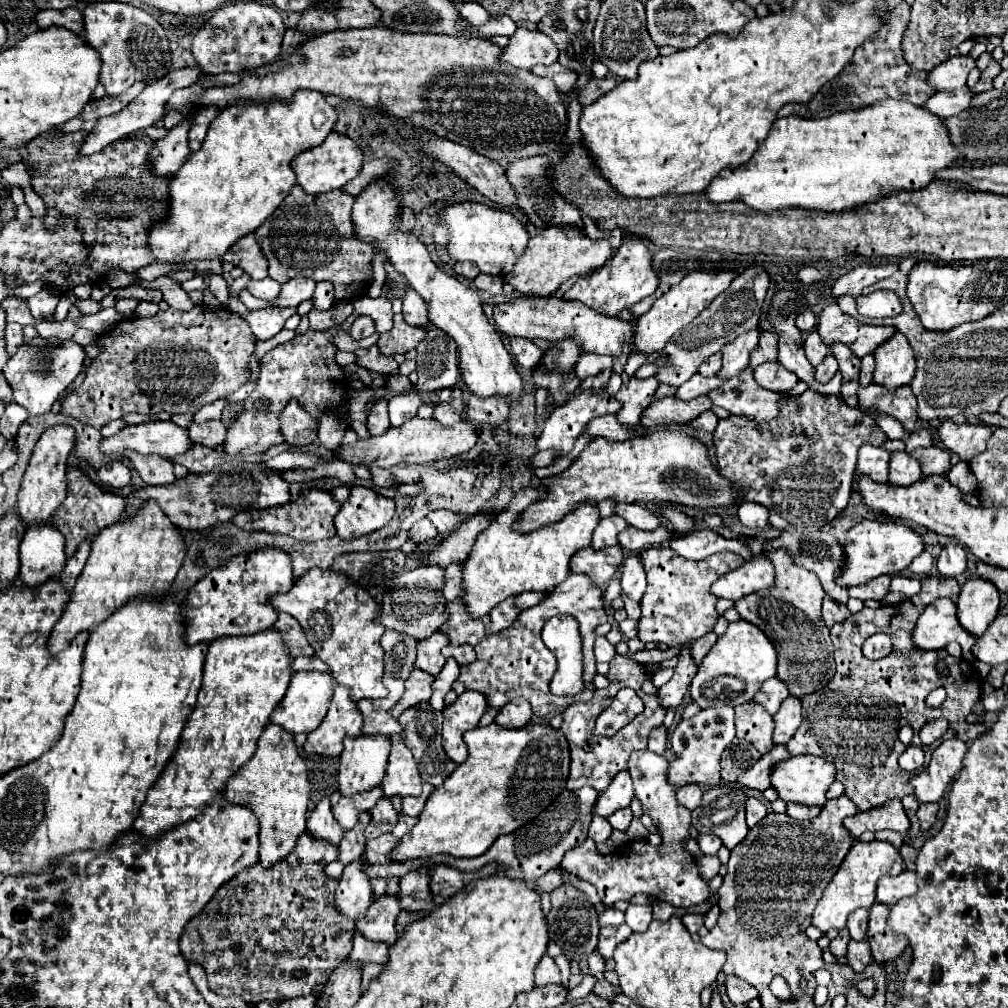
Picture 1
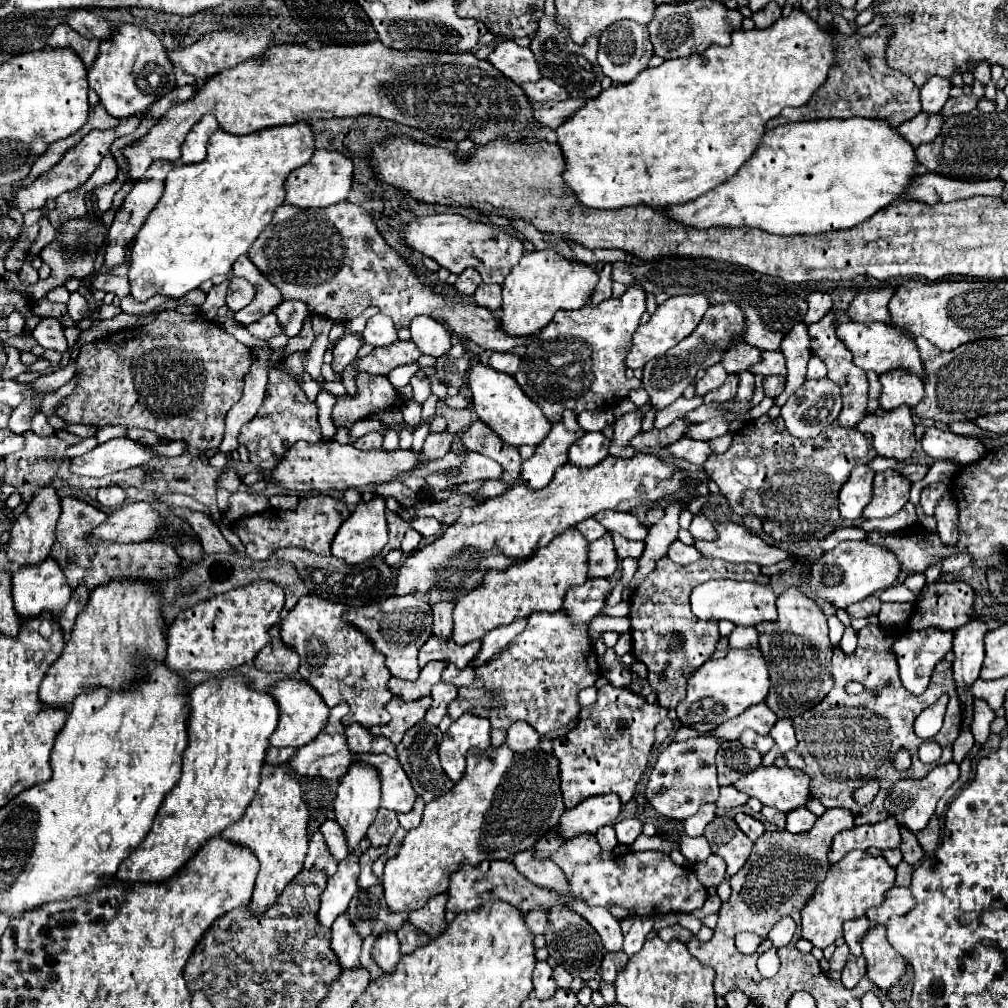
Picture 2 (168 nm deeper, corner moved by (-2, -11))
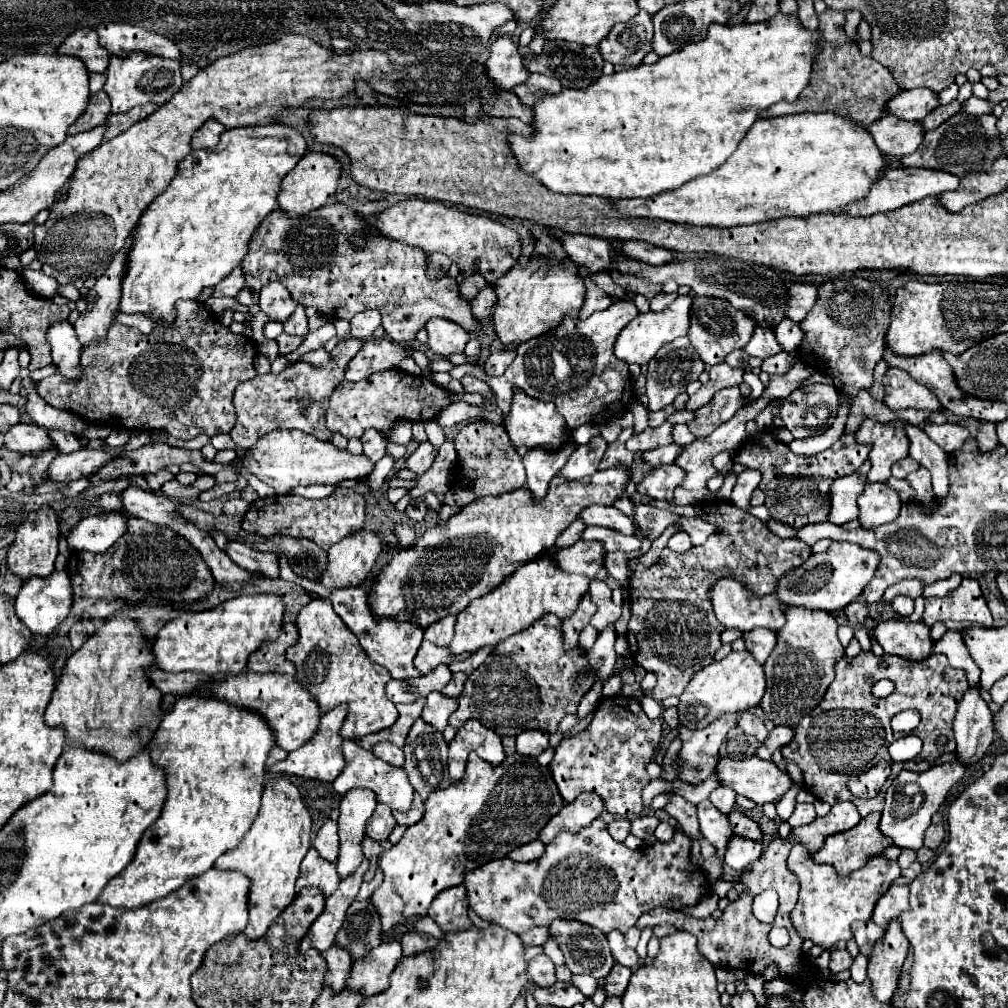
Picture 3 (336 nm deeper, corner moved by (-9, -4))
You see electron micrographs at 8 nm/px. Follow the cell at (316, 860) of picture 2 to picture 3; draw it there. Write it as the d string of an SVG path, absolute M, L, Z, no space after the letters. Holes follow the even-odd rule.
M311 847L301 863L301 875L297 879L297 893L303 887L317 887L329 897L337 885L339 885L339 875L337 875L337 865L331 861L325 861L315 847Z

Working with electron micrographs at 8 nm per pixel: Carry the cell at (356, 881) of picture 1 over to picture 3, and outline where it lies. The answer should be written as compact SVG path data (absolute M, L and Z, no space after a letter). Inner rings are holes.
M331 945L331 949L327 949L323 955L329 965L329 973L325 975L325 985L333 987L335 991L343 991L351 975L353 955L339 945Z

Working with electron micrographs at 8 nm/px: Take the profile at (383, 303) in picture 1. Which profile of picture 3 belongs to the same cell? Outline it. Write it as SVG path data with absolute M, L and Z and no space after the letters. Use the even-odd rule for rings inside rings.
M379 311L357 313L351 319L351 335L357 339L369 339L369 337L373 337L373 331L379 325L381 325L381 313Z

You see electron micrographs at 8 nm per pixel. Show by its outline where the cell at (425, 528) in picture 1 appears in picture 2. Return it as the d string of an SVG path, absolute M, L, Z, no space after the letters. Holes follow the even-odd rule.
M410 528L410 530L406 532L404 540L402 540L402 552L404 552L404 554L410 554L410 552L414 552L414 550L418 548L420 540L422 540L422 536L420 536L416 530L412 530L412 528Z

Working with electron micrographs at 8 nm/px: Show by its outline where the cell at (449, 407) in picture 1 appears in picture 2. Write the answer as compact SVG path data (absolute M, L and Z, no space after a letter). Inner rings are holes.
M440 432L440 434L428 434L424 446L422 446L422 456L426 456L426 460L436 460L442 458L450 452L452 444L454 444L454 434L448 432Z

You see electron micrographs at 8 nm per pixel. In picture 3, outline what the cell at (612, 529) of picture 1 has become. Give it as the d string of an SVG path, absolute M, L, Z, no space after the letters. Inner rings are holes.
M577 541L571 547L559 549L557 563L569 573L587 573L587 577L595 579L605 567L605 549L601 541Z

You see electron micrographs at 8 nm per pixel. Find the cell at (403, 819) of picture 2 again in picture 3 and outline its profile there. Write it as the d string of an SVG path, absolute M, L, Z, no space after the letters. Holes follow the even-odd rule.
M415 793L415 799L413 799L411 809L405 811L405 813L393 811L393 817L397 819L397 823L403 823L403 825L411 827L413 823L417 823L417 821L423 817L423 813L425 813L425 803L423 803L423 799L419 797L419 793Z

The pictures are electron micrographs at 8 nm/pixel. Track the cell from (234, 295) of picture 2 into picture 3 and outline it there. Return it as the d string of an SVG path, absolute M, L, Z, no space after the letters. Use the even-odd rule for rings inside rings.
M237 267L233 269L233 273L229 273L229 277L225 277L225 281L221 281L221 285L215 285L213 297L237 297L243 287L245 287L245 273L243 267Z

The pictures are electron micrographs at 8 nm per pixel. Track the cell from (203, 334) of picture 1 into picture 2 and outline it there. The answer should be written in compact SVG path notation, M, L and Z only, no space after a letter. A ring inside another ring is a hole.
M174 310L160 312L150 324L126 328L84 344L76 372L80 376L74 392L56 408L56 414L68 424L88 426L126 426L156 432L160 438L182 440L186 452L200 456L208 448L218 448L224 438L224 418L240 400L244 374L252 364L252 350L230 336L222 326L210 324L200 314L178 314Z

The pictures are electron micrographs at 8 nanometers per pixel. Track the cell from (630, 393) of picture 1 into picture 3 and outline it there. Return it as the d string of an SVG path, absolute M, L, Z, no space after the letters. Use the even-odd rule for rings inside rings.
M627 427L627 429L623 429L623 431L619 433L617 441L609 443L609 447L607 447L607 451L605 451L603 459L601 459L599 469L607 469L607 467L613 467L613 465L617 465L617 463L625 463L625 465L633 463L633 453L625 447L625 441L627 441L631 435L633 435L633 427Z

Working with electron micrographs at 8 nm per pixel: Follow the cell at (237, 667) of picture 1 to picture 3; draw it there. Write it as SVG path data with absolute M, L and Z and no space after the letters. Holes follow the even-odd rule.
M189 695L189 697L181 697L175 701L173 709L163 717L159 729L157 729L157 735L153 739L153 761L165 769L167 773L167 799L165 799L165 805L163 805L163 811L161 811L161 817L143 833L139 845L137 845L137 853L133 857L133 861L117 875L113 877L113 881L109 881L109 885L103 889L101 893L101 899L99 901L105 901L109 905L117 905L117 907L139 907L139 905L145 905L147 901L155 901L155 899L161 899L165 895L169 895L171 891L179 889L187 879L191 877L197 877L201 873L205 873L207 869L213 867L213 863L217 861L219 855L223 855L225 851L237 847L237 843L241 841L241 837L249 831L251 827L251 821L257 817L259 813L259 801L261 801L261 793L263 793L263 781L265 781L265 761L267 761L267 755L269 751L275 747L275 731L269 727L267 719L253 711L253 709L247 709L247 707L237 707L237 705L231 705L227 701L217 701L215 697L203 697L203 695Z

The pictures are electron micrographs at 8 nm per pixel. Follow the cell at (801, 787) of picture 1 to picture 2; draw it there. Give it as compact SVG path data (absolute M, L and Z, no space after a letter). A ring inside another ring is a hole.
M760 764L742 780L732 784L738 792L746 792L752 798L758 798L764 806L774 806L782 812L804 806L810 800L810 778L794 768L778 768Z

